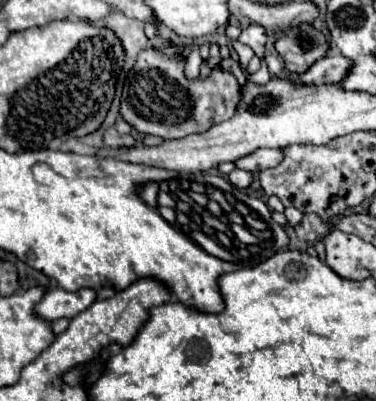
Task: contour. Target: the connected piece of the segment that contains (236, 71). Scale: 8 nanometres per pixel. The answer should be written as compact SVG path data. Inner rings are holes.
M228 58L224 60L224 63L220 63L219 67L233 73L233 75L237 77L240 86L243 87L246 84L246 78L240 68L239 62L234 61L232 58Z

